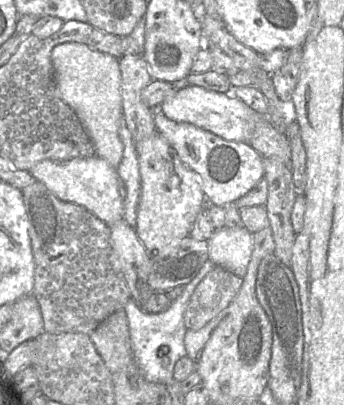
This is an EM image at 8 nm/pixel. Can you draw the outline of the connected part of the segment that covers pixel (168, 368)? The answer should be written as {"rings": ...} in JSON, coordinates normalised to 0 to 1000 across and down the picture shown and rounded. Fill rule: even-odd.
{"rings":[[[610,642],[599,644],[573,679],[535,706],[529,728],[503,741],[491,760],[474,770],[427,773],[398,756],[384,736],[360,753],[358,765],[372,788],[387,879],[427,941],[485,951],[503,938],[503,914],[512,894],[544,874],[535,852],[535,835],[544,820],[535,798],[535,773],[544,751],[576,701],[625,659],[625,649]]]}

